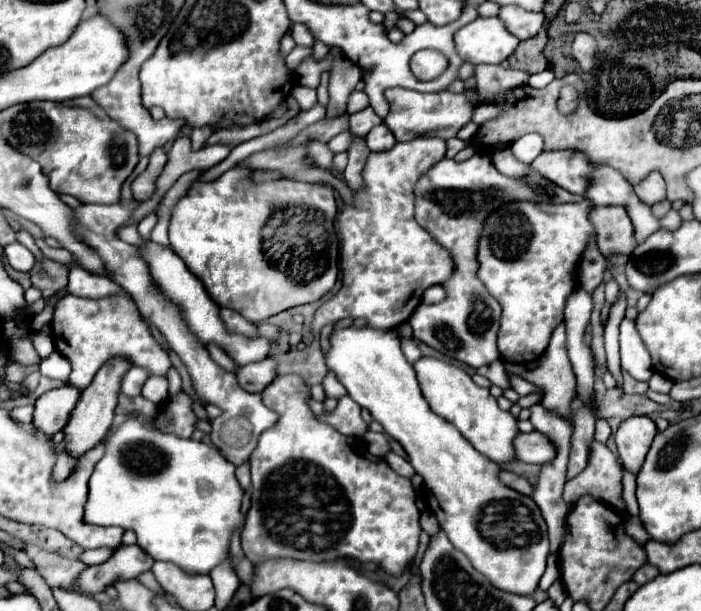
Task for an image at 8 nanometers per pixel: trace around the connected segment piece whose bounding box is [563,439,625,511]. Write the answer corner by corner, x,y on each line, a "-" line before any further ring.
593,439
589,463
581,475
577,475
573,481
565,483
563,499
571,507
581,495
589,493
595,499
599,499
605,505
611,505
619,511
625,511
623,501
623,465
615,453
607,449
605,443
599,443

